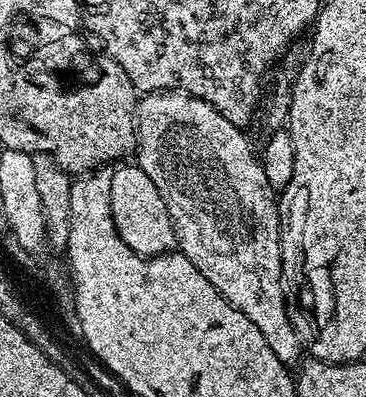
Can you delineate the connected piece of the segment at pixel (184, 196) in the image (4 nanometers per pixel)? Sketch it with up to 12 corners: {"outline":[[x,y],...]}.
{"outline":[[140,96],[137,164],[178,252],[300,360],[277,191],[246,132]]}

